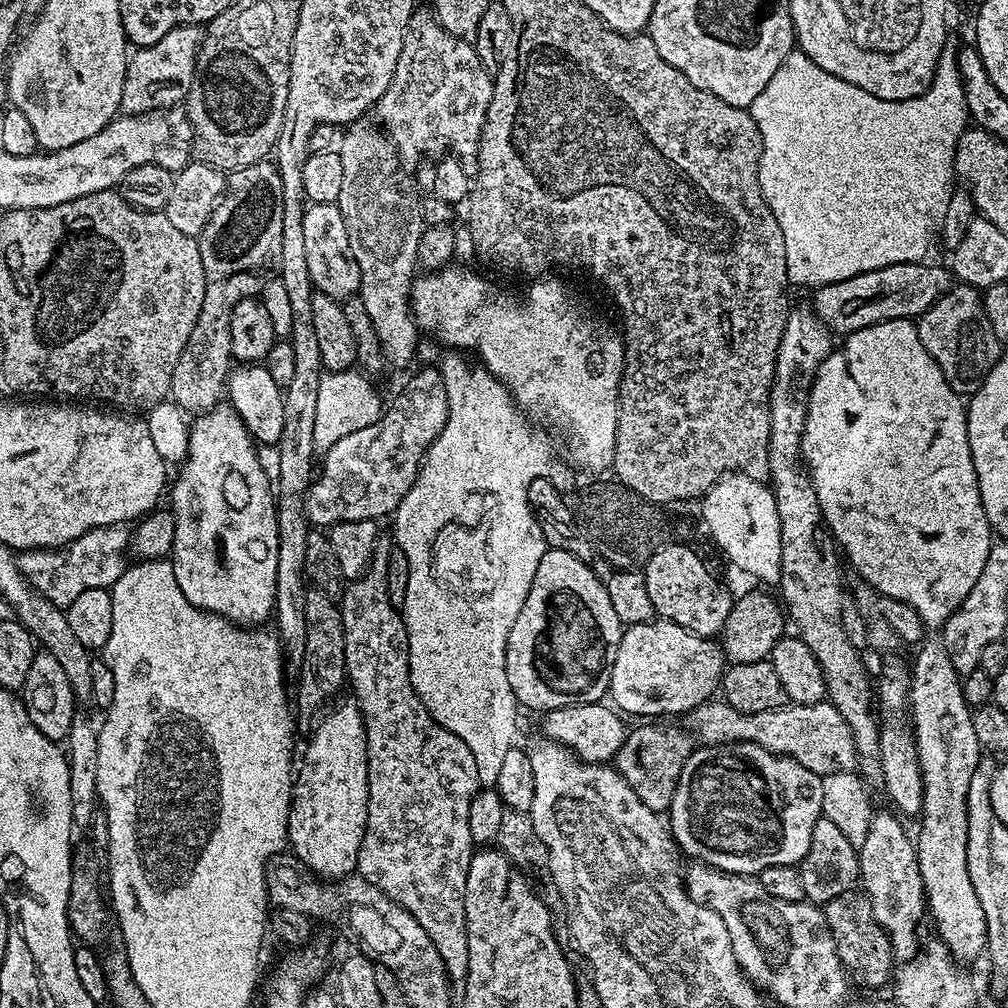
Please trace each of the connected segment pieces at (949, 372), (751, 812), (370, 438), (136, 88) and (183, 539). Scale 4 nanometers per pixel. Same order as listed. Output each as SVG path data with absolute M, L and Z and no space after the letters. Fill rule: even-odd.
M957 283L946 294L942 294L942 298L938 298L938 302L934 302L934 306L930 306L930 310L923 312L915 321L915 325L918 330L918 338L922 338L922 346L926 346L930 358L934 358L934 362L938 362L946 382L962 398L970 398L976 393L982 386L988 371L1000 360L1002 345L998 338L994 338L994 329L990 326L990 318L986 318L981 289Z
M737 742L736 744L709 744L697 747L688 755L688 761L682 766L682 774L678 778L678 786L674 790L672 804L666 813L670 825L670 835L675 847L681 853L692 856L693 861L708 864L719 872L729 872L739 876L756 876L766 866L782 866L783 864L799 865L800 859L810 850L810 834L814 834L814 826L822 818L822 777L806 770L802 762L794 762L789 756L779 756L757 744Z
M439 367L424 368L412 381L408 384L408 389L393 402L392 405L383 409L380 420L377 424L370 426L362 426L362 430L354 430L354 434L346 434L346 438L338 438L338 442L334 442L334 446L330 446L328 452L323 453L322 460L324 465L319 465L318 475L313 479L312 484L308 487L308 494L304 497L304 513L308 515L309 525L312 526L331 526L338 522L362 522L363 520L383 521L383 516L391 517L396 511L396 507L402 502L402 498L406 498L406 490L410 490L410 486L414 486L414 478L418 474L420 464L424 461L424 456L428 452L428 448L438 438L438 434L442 432L442 426L446 426L446 418L448 417L448 403L446 402L446 390L444 383L440 380Z
M180 24L170 34L162 34L158 42L145 48L136 48L128 57L128 69L122 86L120 112L142 116L162 108L177 107L192 89L196 73L196 55L200 49L202 32L195 24Z
M221 402L210 412L197 415L191 421L189 427L189 450L188 456L179 465L180 473L176 476L176 481L172 484L172 504L170 511L174 518L174 540L170 559L174 578L178 578L178 586L182 586L182 594L203 612L213 612L219 616L224 616L237 626L260 626L265 623L264 619L273 615L276 606L276 579L278 578L278 522L276 521L276 501L274 499L274 484L270 479L270 472L260 465L260 460L256 457L258 451L252 435L246 430L242 418L234 411L231 404Z

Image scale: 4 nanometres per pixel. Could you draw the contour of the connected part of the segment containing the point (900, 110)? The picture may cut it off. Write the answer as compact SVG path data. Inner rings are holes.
M952 42L945 43L942 54L938 58L936 73L928 89L921 96L905 100L874 98L874 94L866 94L866 90L842 78L834 78L834 74L826 74L826 70L822 70L822 66L814 63L806 53L793 50L786 58L786 62L778 66L774 78L766 82L766 90L762 90L758 98L754 98L750 111L760 131L764 147L758 170L758 182L774 218L778 218L778 226L782 226L782 239L786 241L786 270L789 281L793 285L805 284L808 290L815 290L834 282L846 282L870 270L882 270L886 266L906 262L918 264L927 257L924 255L932 244L932 238L934 242L954 191L952 180L954 181L956 176L956 147L964 129L970 124L964 83L958 70L957 45L952 45Z

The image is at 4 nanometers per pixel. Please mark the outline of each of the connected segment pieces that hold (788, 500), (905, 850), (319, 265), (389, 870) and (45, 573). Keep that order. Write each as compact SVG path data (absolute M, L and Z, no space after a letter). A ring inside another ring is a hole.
M793 307L789 311L782 342L778 346L772 389L768 391L768 474L778 506L782 534L782 574L778 596L791 623L792 620L796 623L795 635L806 642L806 646L810 646L810 654L814 654L814 658L818 658L818 666L822 666L824 691L838 714L842 714L842 718L846 720L846 726L850 726L859 767L875 773L880 759L880 724L876 720L870 684L868 688L868 672L860 657L863 656L861 649L850 646L850 638L846 638L846 630L842 630L842 602L846 599L842 576L840 580L842 556L824 522L816 491L800 455L808 391L812 389L812 381L821 362L834 351L832 340L833 333L816 317L811 307Z
M873 811L868 819L866 840L858 849L860 854L860 878L863 895L868 897L870 910L888 932L893 957L897 961L913 960L922 947L922 936L916 931L920 919L926 916L926 899L922 874L918 870L916 845L913 837L904 829L905 821L895 811ZM904 823L904 824L903 824ZM864 884L864 888L863 888Z
M309 203L304 210L302 238L306 238L306 266L310 270L313 289L341 302L353 299L360 291L360 271L358 266L352 263L350 238L346 234L346 222L342 222L340 207L336 203Z
M377 539L367 572L345 587L339 601L346 650L344 671L350 692L352 688L356 695L353 696L354 703L359 706L364 719L368 747L368 825L358 850L356 872L366 878L366 882L378 886L382 894L398 902L398 906L405 908L416 919L418 926L430 934L430 942L434 942L444 963L451 991L460 994L464 991L464 979L470 962L464 909L466 874L470 870L474 851L470 834L470 802L482 785L478 778L478 766L474 766L474 754L470 754L466 742L434 722L410 682L408 635L404 618L401 609L391 604L387 593L385 564L393 549L391 539Z
M127 523L90 529L82 534L82 538L62 548L29 548L21 551L16 561L33 588L48 596L54 606L67 610L70 602L75 602L82 590L111 589L112 584L122 578L125 568L130 564L124 555L129 555L132 531Z

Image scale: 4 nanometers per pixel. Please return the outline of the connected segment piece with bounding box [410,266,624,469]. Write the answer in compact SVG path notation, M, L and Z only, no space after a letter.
M447 266L413 279L410 299L417 329L433 332L448 350L477 352L479 363L503 382L521 412L533 421L563 422L572 428L572 452L580 456L581 469L604 468L608 456L614 456L612 424L618 424L620 379L624 373L621 329L596 316L584 316L583 306L560 280L537 279L528 292L528 300L523 300L512 292L495 288L480 276L471 276L464 268L454 267Z

